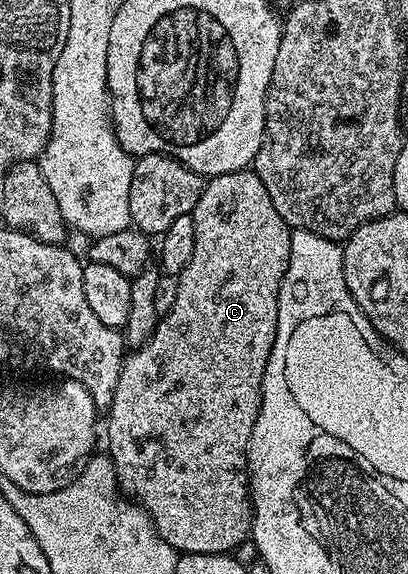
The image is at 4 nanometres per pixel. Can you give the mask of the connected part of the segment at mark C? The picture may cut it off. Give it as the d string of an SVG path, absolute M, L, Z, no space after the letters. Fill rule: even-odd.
M240 169L236 173L227 173L211 178L205 184L198 203L192 208L194 219L194 255L190 255L190 263L178 274L176 286L178 299L174 299L174 307L161 316L146 344L133 348L125 356L124 366L118 379L118 387L114 391L112 404L106 410L108 416L108 449L116 468L116 479L119 488L129 498L135 499L144 506L144 510L152 517L156 530L170 543L177 554L185 553L226 553L231 554L243 540L250 537L252 531L252 498L250 496L250 466L248 454L252 444L252 432L260 414L260 388L264 385L264 372L272 354L272 338L276 327L276 295L280 292L280 280L288 266L290 255L290 227L278 215L262 179L254 171Z

